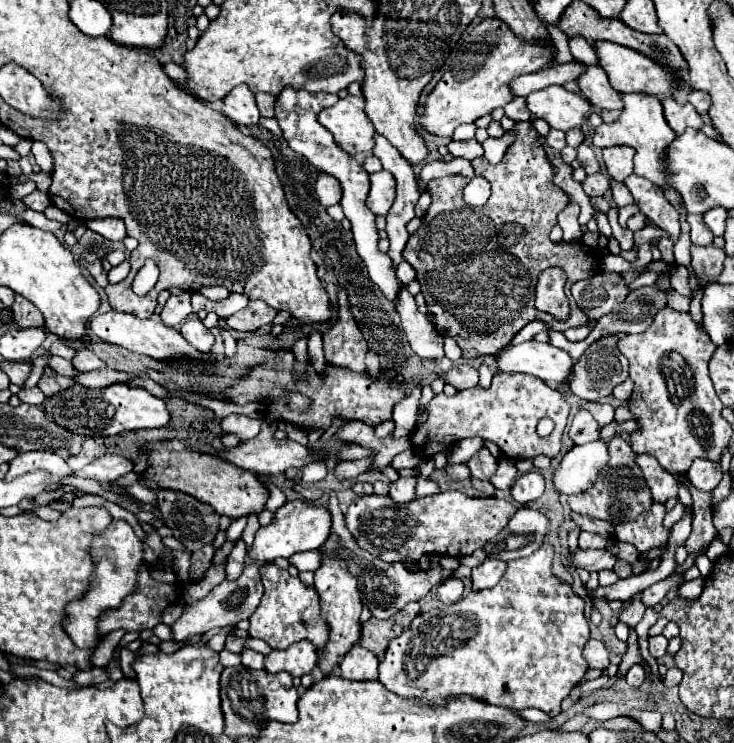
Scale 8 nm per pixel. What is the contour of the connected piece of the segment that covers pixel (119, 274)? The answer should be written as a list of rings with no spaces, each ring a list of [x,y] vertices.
[[[124,261],[124,263],[120,263],[118,267],[112,267],[112,269],[110,269],[108,281],[110,281],[110,283],[120,283],[120,281],[124,281],[124,279],[128,277],[128,273],[130,273],[130,263]]]

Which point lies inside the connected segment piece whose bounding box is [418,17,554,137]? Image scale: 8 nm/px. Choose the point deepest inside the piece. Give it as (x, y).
(476, 82)

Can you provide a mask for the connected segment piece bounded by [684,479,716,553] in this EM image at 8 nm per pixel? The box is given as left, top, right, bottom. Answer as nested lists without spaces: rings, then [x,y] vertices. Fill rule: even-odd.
[[[686,479],[686,485],[694,499],[694,507],[692,507],[694,521],[692,521],[692,533],[686,539],[684,547],[690,553],[696,553],[696,551],[708,549],[710,541],[716,537],[716,527],[712,523],[712,513],[710,513],[710,493],[696,491],[696,487],[692,487],[692,483],[688,483],[688,479]]]

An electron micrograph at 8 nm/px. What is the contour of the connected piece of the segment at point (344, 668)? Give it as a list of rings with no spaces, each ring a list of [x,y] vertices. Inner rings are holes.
[[[360,641],[342,657],[340,671],[344,679],[350,681],[372,681],[378,679],[378,657],[364,649]]]

